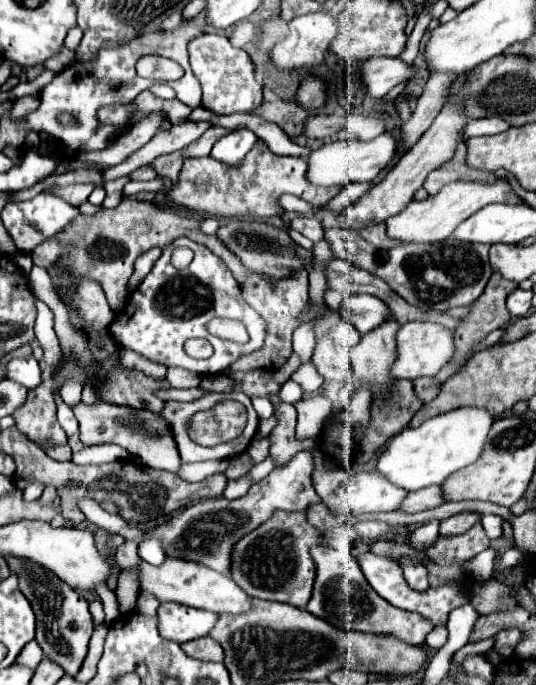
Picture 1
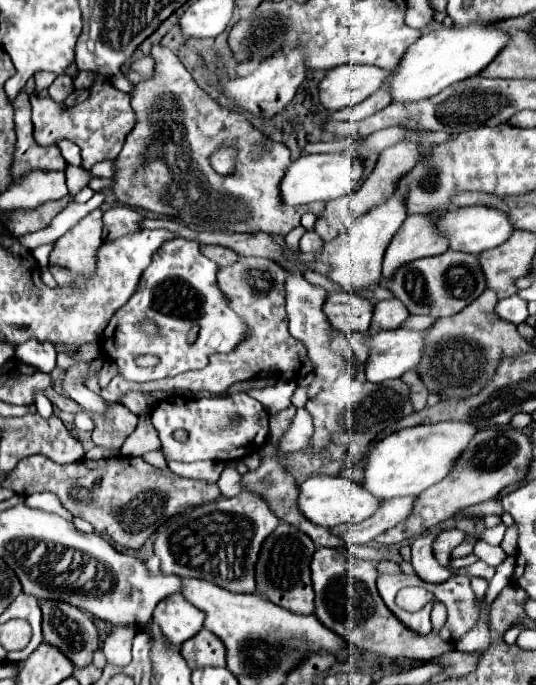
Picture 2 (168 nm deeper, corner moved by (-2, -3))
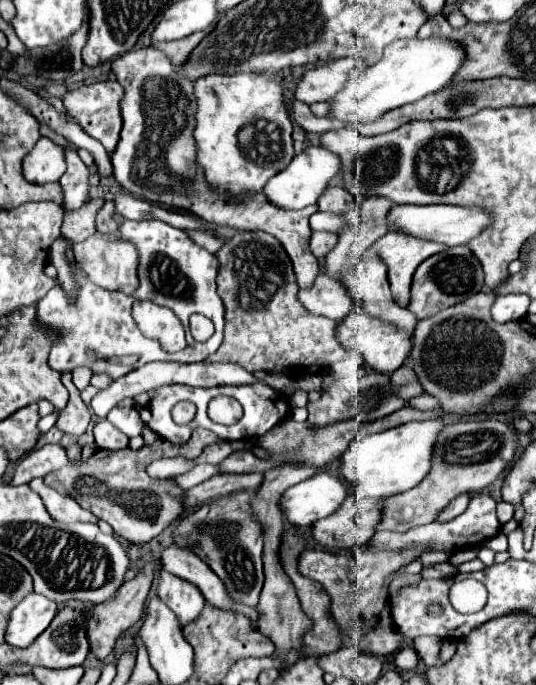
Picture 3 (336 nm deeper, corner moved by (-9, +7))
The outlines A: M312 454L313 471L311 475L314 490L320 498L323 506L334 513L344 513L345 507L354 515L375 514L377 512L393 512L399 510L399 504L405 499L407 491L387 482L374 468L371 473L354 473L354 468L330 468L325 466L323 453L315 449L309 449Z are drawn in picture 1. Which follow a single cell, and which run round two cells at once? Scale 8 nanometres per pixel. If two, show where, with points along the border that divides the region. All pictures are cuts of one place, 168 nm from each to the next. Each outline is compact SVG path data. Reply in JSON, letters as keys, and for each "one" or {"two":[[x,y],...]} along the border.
{"A":"one"}

